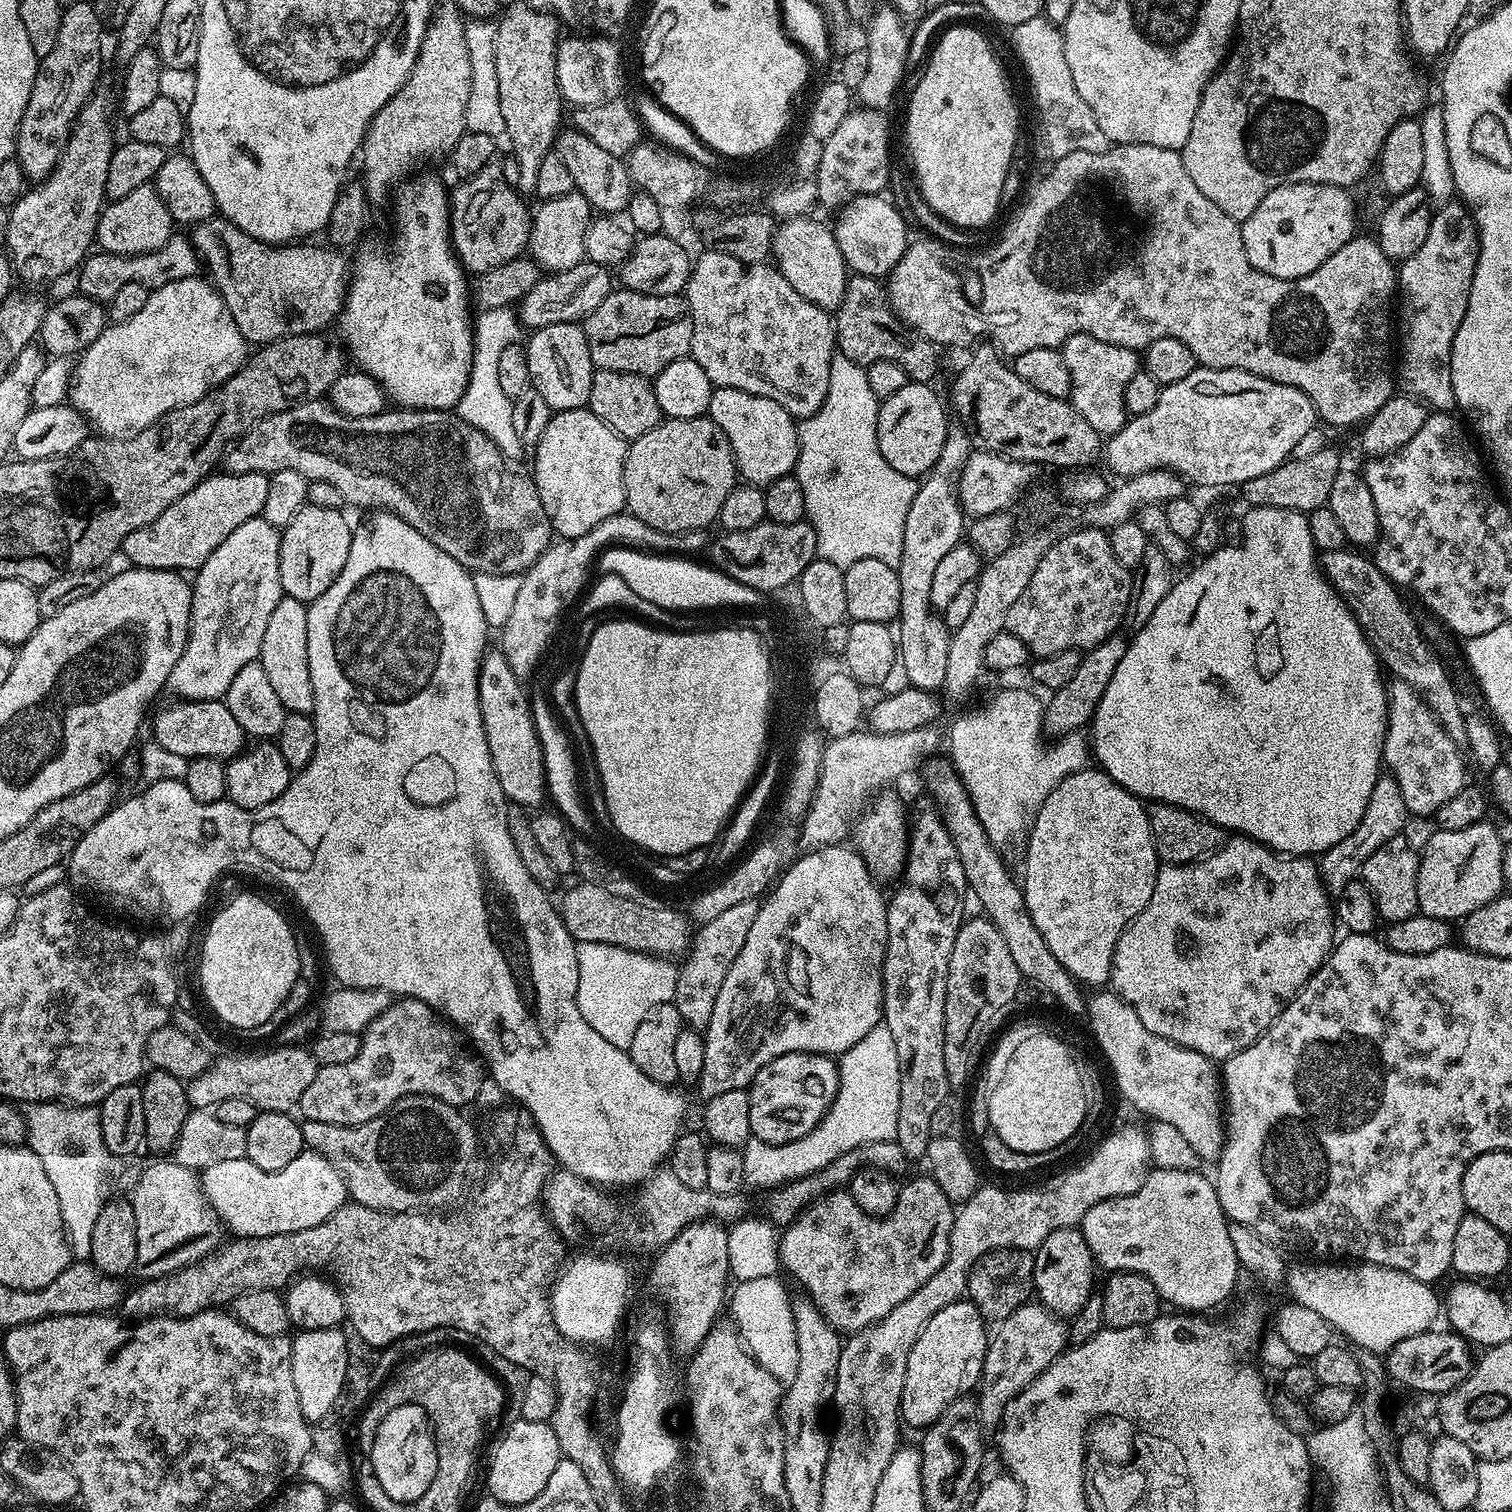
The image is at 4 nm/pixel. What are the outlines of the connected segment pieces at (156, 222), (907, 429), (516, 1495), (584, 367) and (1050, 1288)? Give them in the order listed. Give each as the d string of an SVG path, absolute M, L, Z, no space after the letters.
M143 184L138 190L130 190L126 198L105 203L98 218L95 243L101 252L137 256L158 250L173 235L174 221L170 210L166 210L166 202L162 202L152 184Z
M909 382L898 390L898 394L890 394L890 398L883 400L880 405L876 427L878 450L882 450L882 458L886 458L886 462L898 470L898 474L923 477L931 473L932 467L938 462L938 454L942 454L950 421L945 401L944 404L940 401L934 389L932 384Z
M513 1420L507 1425L508 1433L500 1440L500 1445L492 1452L492 1461L488 1464L488 1489L487 1495L492 1496L503 1504L525 1504L530 1498L538 1498L550 1482L550 1474L554 1474L554 1466L562 1459L558 1438L554 1438L551 1423L530 1422L529 1420Z
M579 323L551 324L545 328L535 329L526 340L528 361L530 362L530 387L538 390L553 412L565 412L583 408L590 398L590 382L593 366L590 358L590 346L586 334Z
M1079 1227L1054 1230L1046 1242L1035 1249L1034 1274L1032 1287L1039 1303L1061 1318L1071 1318L1086 1306L1086 1302L1094 1295L1092 1288L1092 1268L1094 1261L1090 1254L1090 1246L1086 1246L1086 1238Z

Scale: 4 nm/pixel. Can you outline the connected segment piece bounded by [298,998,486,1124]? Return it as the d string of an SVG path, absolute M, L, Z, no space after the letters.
M400 998L369 1022L361 1035L358 1054L350 1058L350 1062L317 1067L314 1082L310 1082L310 1086L306 1086L306 1094L302 1094L298 1112L304 1120L314 1122L361 1124L385 1115L390 1106L407 1096L433 1096L447 1104L465 1106L477 1099L485 1077L481 1057L449 1021L426 1006L426 1002Z

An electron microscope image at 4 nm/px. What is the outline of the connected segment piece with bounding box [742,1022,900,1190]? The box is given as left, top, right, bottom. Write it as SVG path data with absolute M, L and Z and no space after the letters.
M878 1023L862 1042L854 1042L850 1050L840 1053L838 1057L840 1069L840 1085L836 1091L834 1102L828 1108L828 1112L820 1120L820 1124L810 1134L798 1138L794 1142L770 1145L755 1138L749 1138L743 1146L742 1170L744 1171L744 1184L752 1188L764 1188L771 1190L780 1188L783 1184L789 1184L792 1180L806 1178L822 1166L830 1166L834 1158L842 1158L850 1150L854 1150L863 1144L870 1142L882 1142L883 1140L896 1139L898 1130L898 1090L900 1089L900 1063L898 1062L898 1050L894 1046L894 1037L885 1024Z

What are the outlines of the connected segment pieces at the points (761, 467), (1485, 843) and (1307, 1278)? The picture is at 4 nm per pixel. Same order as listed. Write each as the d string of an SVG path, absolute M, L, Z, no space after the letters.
M713 387L706 415L726 434L741 481L766 486L795 469L800 453L798 424L778 402L758 394L746 394L746 390Z
M1481 822L1474 826L1466 826L1466 830L1446 830L1445 832L1436 830L1425 842L1424 848L1422 844L1418 866L1419 915L1449 922L1460 922L1465 916L1474 914L1474 910L1486 906L1505 891L1502 878L1502 854L1505 841L1500 840L1495 826L1488 823Z
M1308 1262L1301 1268L1294 1267L1287 1273L1286 1289L1293 1301L1302 1306L1310 1306L1310 1310L1330 1314L1330 1323L1337 1333L1345 1336L1345 1341L1351 1342L1355 1347L1364 1347L1366 1350L1387 1354L1392 1347L1404 1338L1411 1338L1429 1331L1432 1324L1442 1312L1442 1300L1432 1293L1432 1284L1424 1284L1418 1278L1414 1278L1405 1272L1399 1272L1393 1268L1383 1268L1377 1264L1363 1262Z

